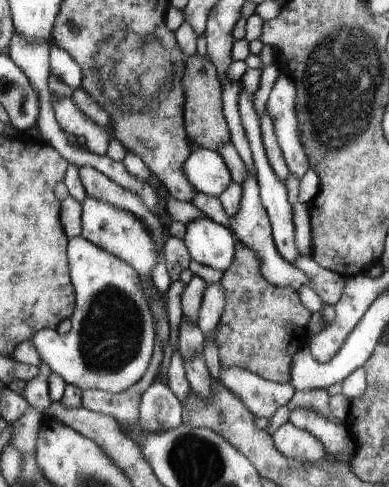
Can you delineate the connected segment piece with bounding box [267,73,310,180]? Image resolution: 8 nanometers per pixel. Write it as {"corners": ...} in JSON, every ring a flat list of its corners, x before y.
{"corners":[[282,73,270,92,267,110,289,172,300,180,310,169,310,162,300,140,302,132,298,130,296,94,298,92,294,80,288,74]]}

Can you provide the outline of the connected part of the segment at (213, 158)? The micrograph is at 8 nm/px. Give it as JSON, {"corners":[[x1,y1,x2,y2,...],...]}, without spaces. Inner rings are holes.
{"corners":[[194,146,183,170,196,191,212,197,219,198,233,182,226,162,214,149]]}

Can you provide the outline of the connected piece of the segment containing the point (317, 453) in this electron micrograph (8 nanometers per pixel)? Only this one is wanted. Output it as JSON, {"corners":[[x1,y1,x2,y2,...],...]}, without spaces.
{"corners":[[290,422,273,432,272,441,284,456,302,463,314,463,327,457,325,447,314,437]]}

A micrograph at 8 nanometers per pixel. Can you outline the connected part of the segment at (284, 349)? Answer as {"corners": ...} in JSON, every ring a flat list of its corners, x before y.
{"corners":[[236,242,234,259,223,272,226,305,215,333,222,367,238,367,260,374,273,382,291,380,291,368,298,350,308,347,306,324,312,312,301,303,296,290,270,284,260,269,260,256,248,244]]}

